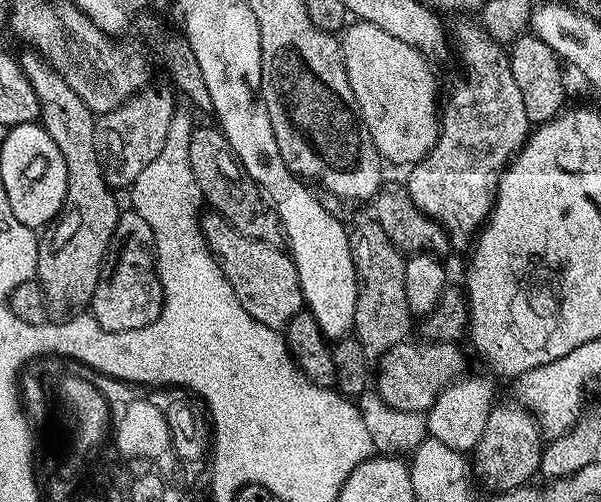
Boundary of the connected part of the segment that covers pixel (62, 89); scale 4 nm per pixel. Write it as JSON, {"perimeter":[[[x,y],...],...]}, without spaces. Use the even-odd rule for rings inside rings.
{"perimeter":[[[26,51],[18,56],[20,69],[40,103],[39,123],[50,134],[50,138],[54,138],[54,146],[62,150],[68,175],[66,198],[60,207],[60,215],[47,225],[43,233],[45,236],[39,237],[35,279],[42,286],[49,313],[75,317],[91,305],[122,208],[116,205],[117,193],[109,188],[104,167],[100,164],[96,149],[97,117],[39,51]]]}

